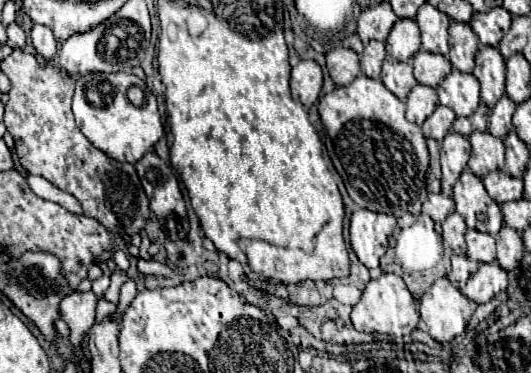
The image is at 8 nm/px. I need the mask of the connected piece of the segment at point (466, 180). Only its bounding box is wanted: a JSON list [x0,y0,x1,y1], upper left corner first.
[454,169,502,235]

